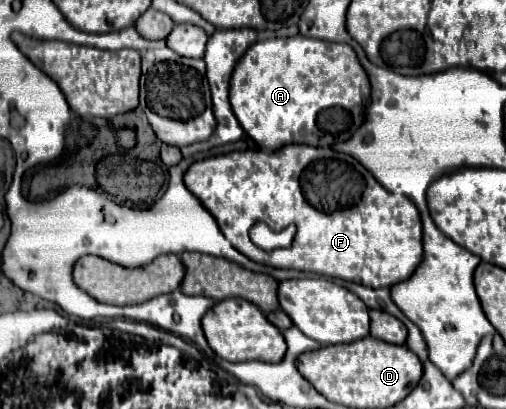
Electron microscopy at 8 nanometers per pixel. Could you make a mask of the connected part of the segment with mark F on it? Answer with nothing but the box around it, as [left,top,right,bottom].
[184,145,422,289]

